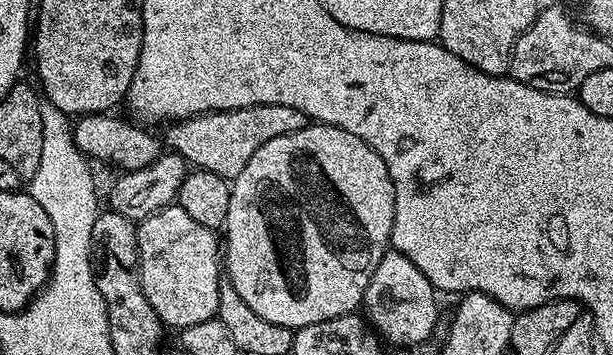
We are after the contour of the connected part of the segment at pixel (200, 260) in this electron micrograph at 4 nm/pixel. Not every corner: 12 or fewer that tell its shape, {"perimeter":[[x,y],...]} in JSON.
{"perimeter":[[175,203],[137,225],[143,295],[174,330],[217,315],[214,230]]}

